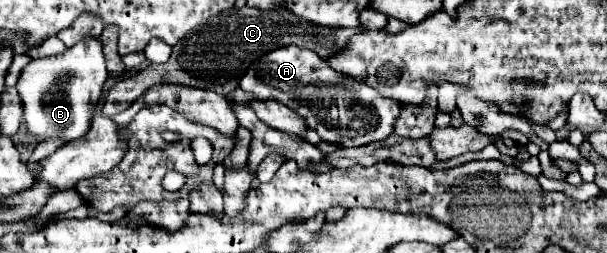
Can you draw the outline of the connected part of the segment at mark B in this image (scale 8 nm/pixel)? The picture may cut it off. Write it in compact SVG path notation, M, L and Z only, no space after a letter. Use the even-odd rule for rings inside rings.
M85 35L75 47L63 55L33 59L17 81L17 89L25 107L25 125L37 137L37 141L63 137L75 141L89 131L91 111L99 101L101 87L107 79L105 55L99 37Z

